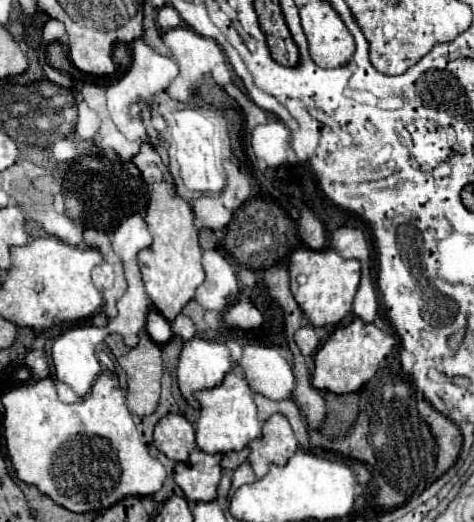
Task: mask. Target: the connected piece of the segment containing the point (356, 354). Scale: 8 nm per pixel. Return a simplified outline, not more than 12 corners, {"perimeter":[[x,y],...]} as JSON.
{"perimeter":[[361,319],[315,355],[313,385],[357,393],[395,339]]}

